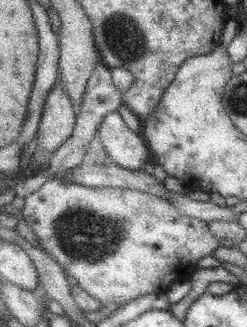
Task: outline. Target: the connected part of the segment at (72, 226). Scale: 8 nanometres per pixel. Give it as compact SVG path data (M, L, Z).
M51 177L23 200L22 218L30 226L40 247L65 271L70 284L77 284L98 300L99 309L108 302L122 306L144 294L165 291L180 280L188 280L197 268L196 262L210 257L219 246L219 239L212 236L207 222L184 215L166 199L136 189L98 187L95 191L87 191Z

